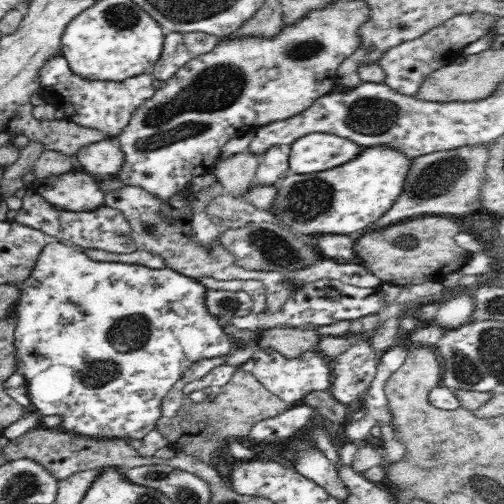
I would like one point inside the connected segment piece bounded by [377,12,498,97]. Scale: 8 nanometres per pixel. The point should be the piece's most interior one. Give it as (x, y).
(406, 66)

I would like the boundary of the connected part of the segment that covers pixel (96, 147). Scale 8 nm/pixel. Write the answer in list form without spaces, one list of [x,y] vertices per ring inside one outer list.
[[[109,138],[82,146],[74,157],[90,175],[116,175],[124,166],[124,151]]]

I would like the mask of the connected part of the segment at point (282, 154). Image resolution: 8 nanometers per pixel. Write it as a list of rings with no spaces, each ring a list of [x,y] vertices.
[[[288,145],[270,146],[259,157],[259,165],[255,172],[255,183],[258,185],[274,185],[294,171],[289,167]]]

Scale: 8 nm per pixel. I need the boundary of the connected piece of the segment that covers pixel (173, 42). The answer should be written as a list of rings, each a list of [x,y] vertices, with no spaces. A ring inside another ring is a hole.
[[[166,32],[163,52],[153,66],[153,74],[158,80],[172,78],[192,58],[184,45],[184,33]]]

